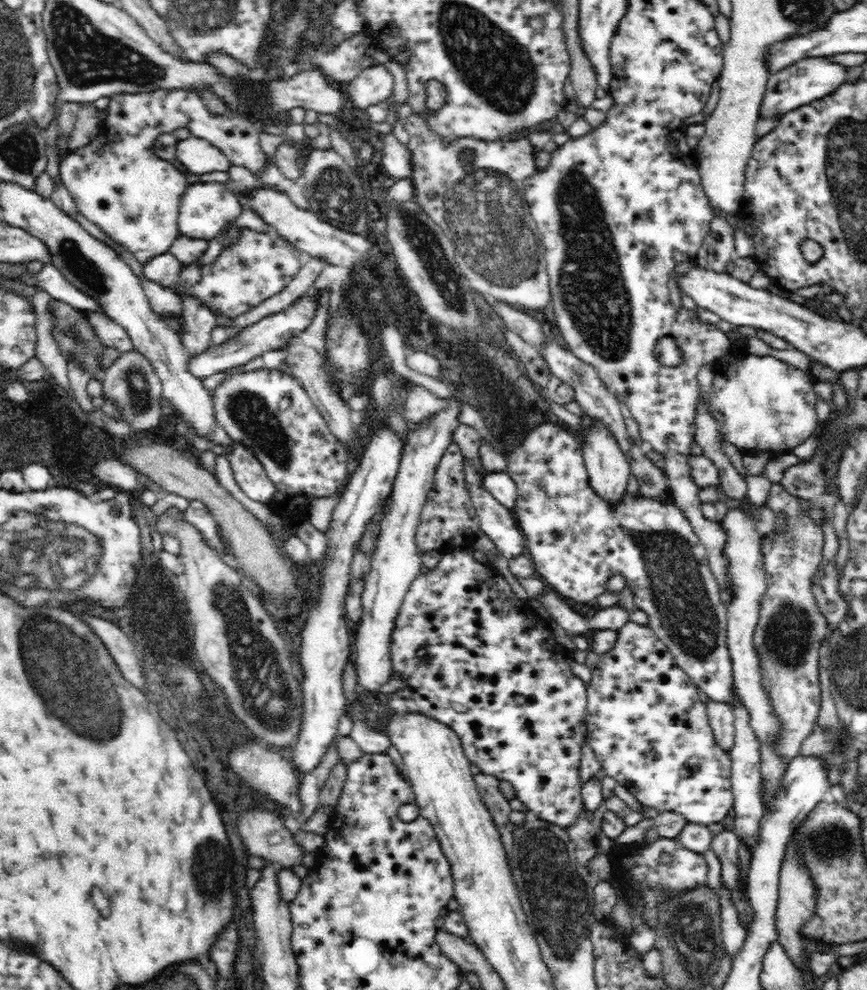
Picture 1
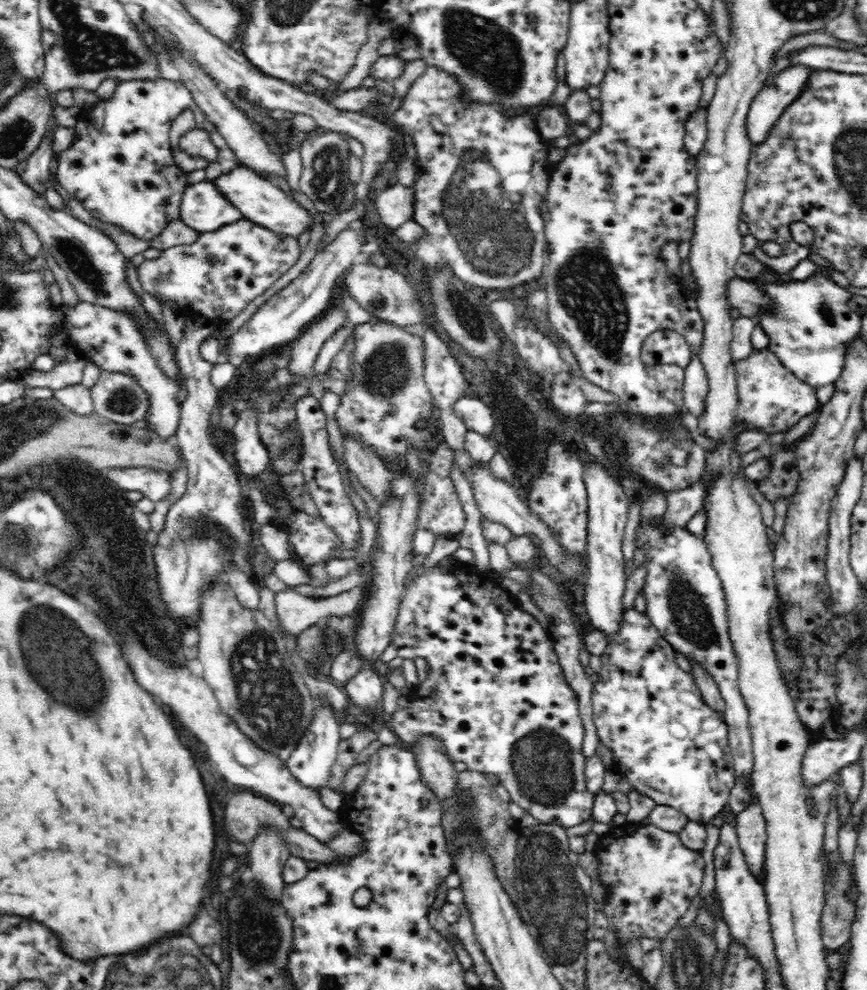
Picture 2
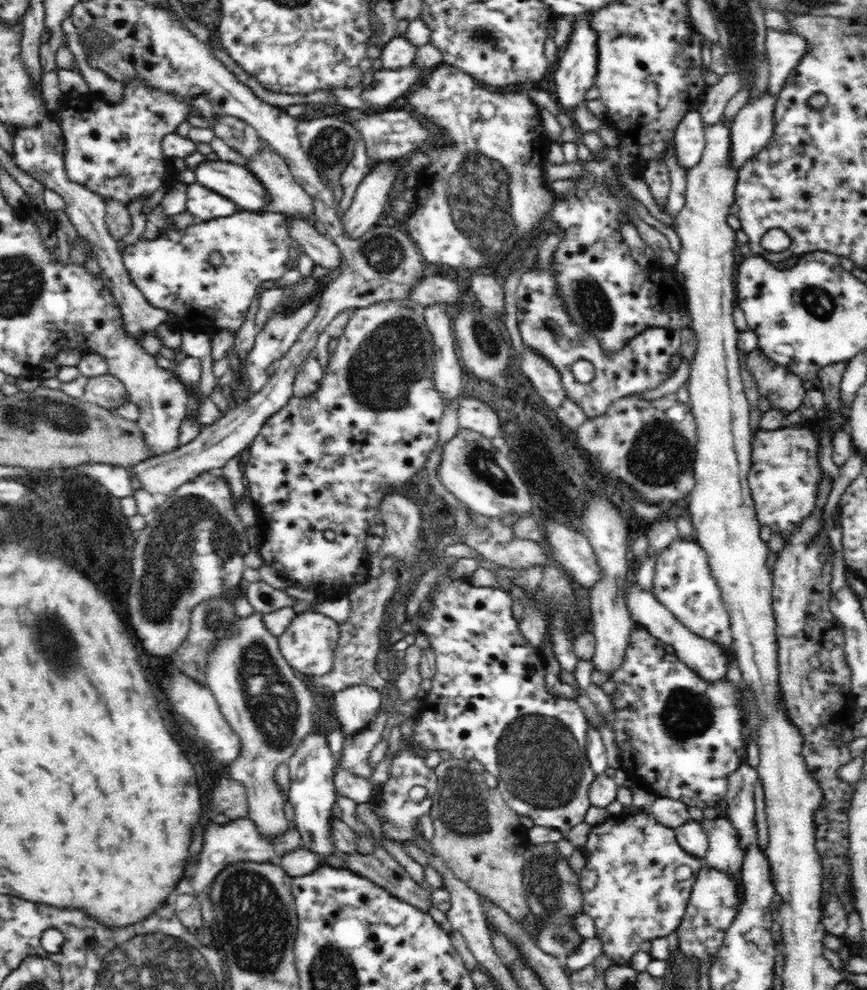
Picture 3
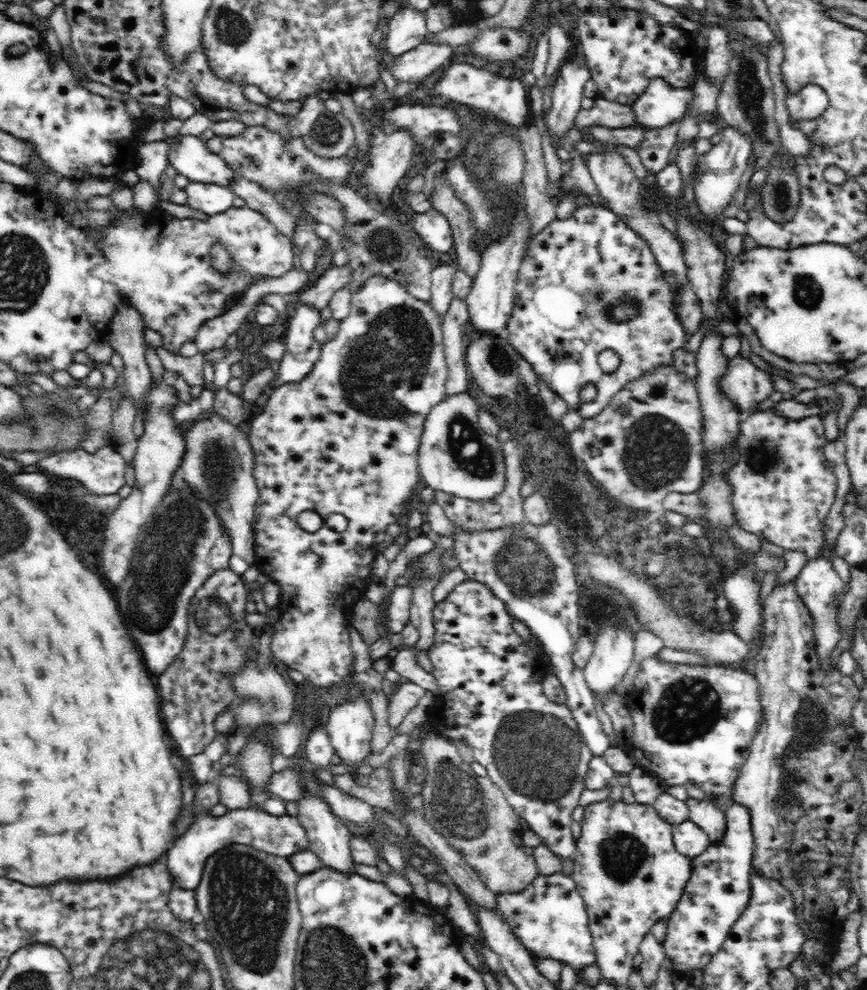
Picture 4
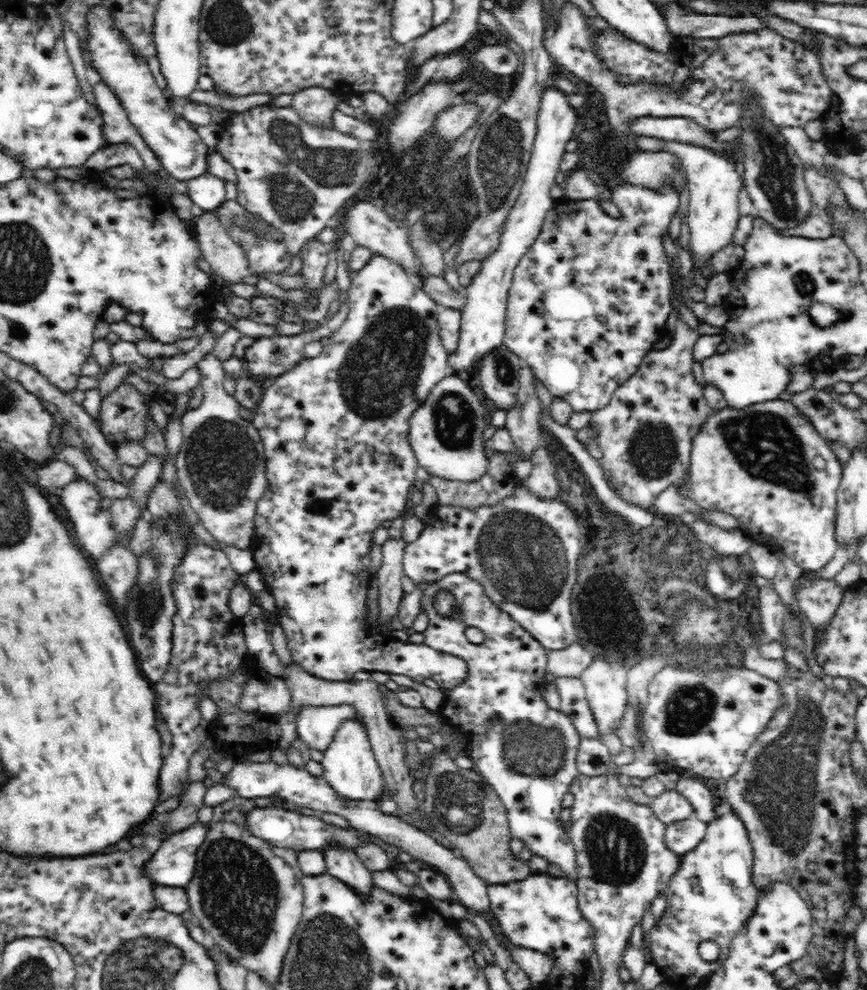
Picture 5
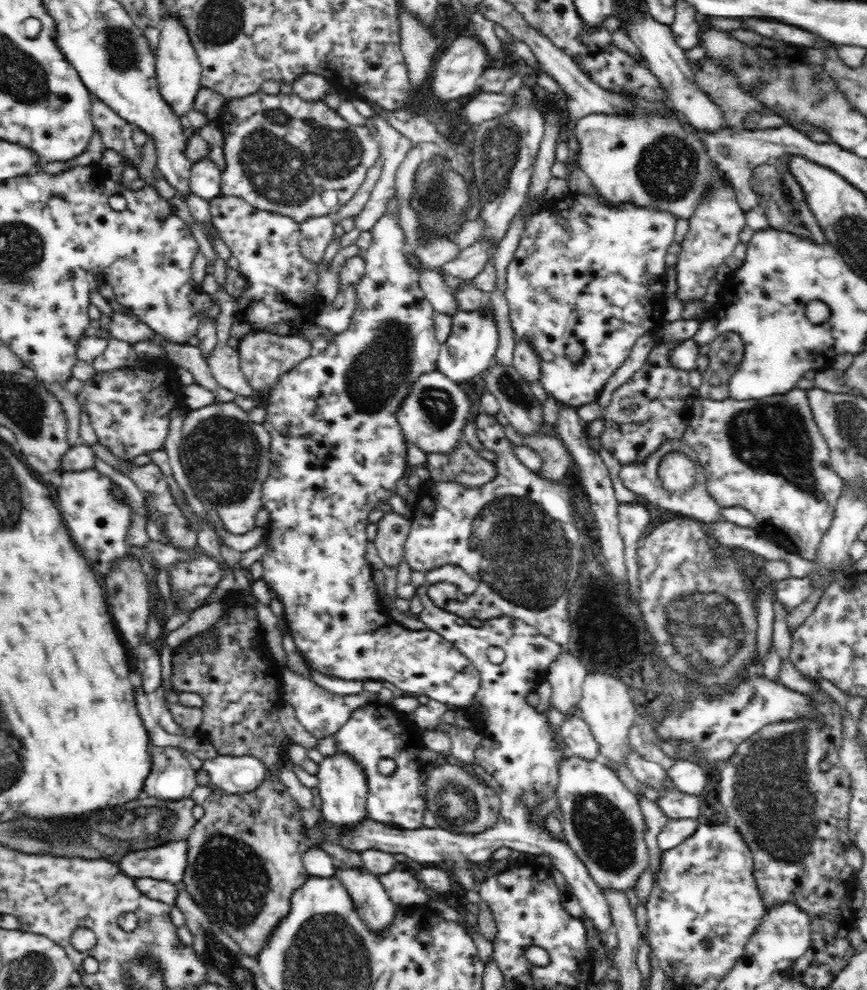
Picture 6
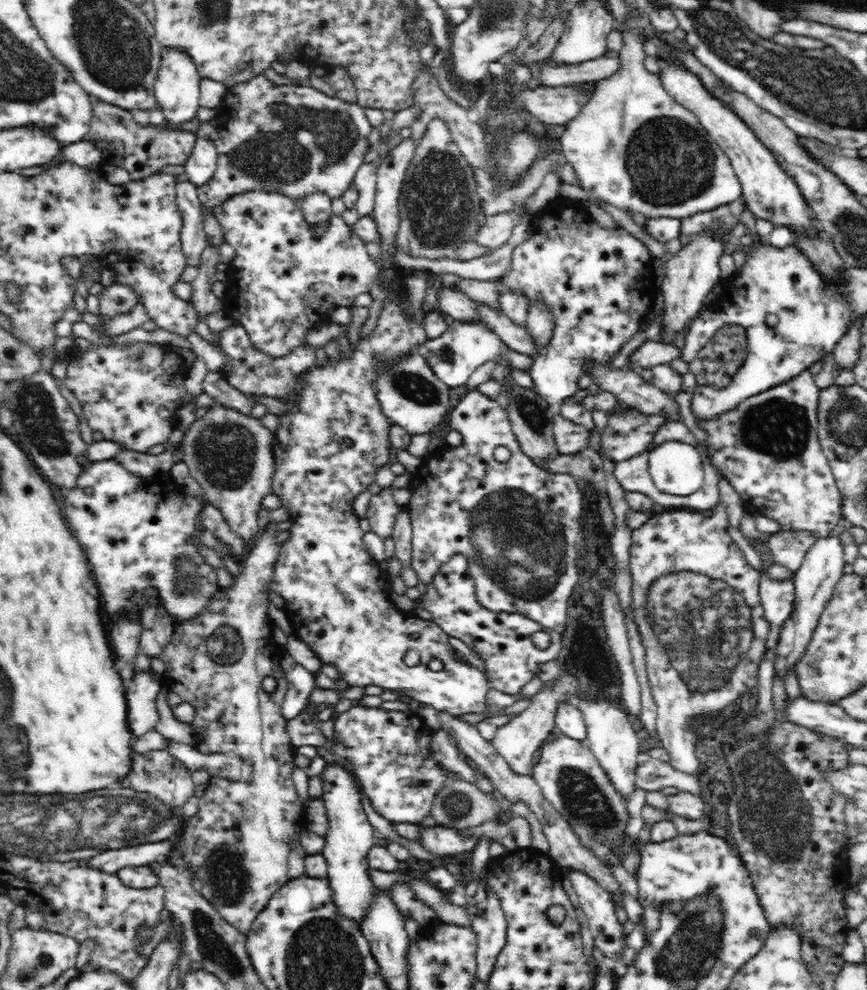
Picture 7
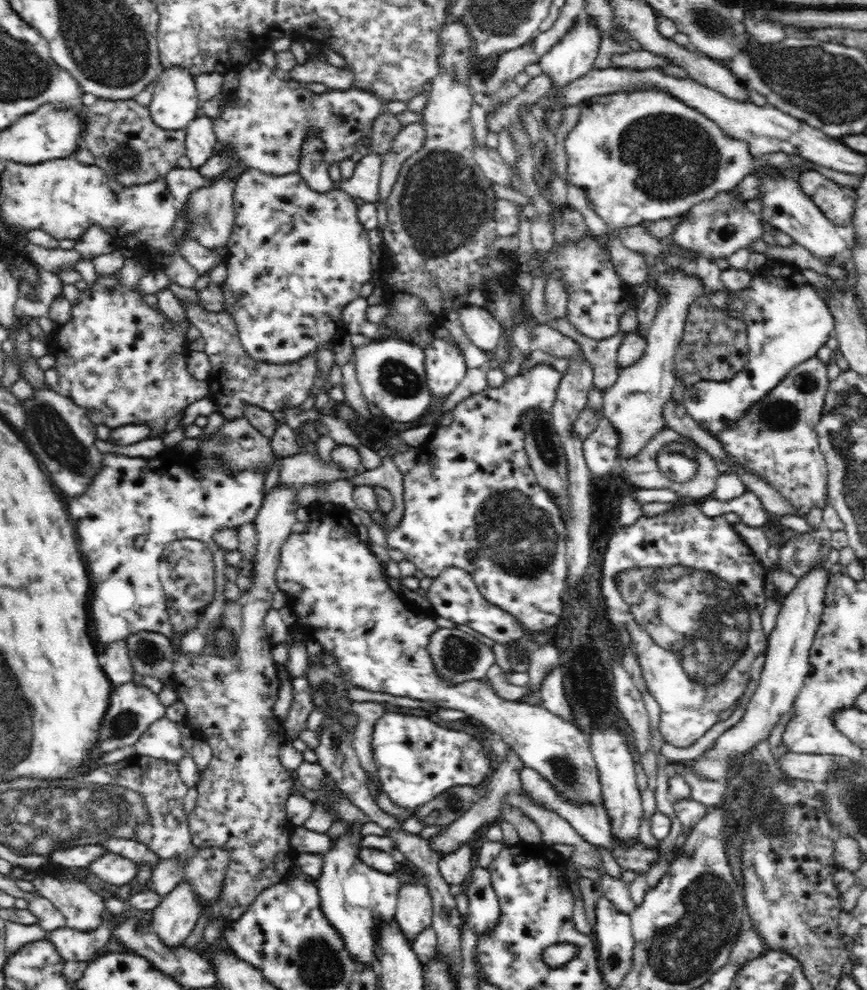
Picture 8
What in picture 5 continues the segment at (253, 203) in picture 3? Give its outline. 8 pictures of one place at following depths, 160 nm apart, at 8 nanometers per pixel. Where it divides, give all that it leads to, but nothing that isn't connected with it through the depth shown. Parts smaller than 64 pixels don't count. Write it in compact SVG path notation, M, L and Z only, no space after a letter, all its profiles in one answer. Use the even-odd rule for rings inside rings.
M94 5L87 14L89 20L89 37L87 47L91 56L91 63L97 68L97 79L103 80L108 86L114 88L116 96L120 98L122 107L126 108L127 115L130 116L132 124L138 129L138 132L142 135L142 138L146 140L146 144L154 150L154 154L158 156L158 160L162 163L164 170L170 174L170 176L176 180L192 180L197 176L202 176L207 172L208 161L210 156L209 148L206 143L200 139L200 136L186 120L182 120L182 117L176 116L177 112L170 108L168 100L164 98L164 94L160 92L160 88L154 82L152 78L152 72L148 70L148 63L142 59L142 57L134 57L130 55L130 45L126 41L126 37L114 29L114 21L112 21L112 13L106 7L102 5Z

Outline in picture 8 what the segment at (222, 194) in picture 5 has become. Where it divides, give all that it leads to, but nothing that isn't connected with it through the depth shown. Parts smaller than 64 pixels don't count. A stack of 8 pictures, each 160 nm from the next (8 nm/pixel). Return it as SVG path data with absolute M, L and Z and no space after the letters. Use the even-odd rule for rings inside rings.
M195 117L189 122L186 129L186 155L190 159L191 170L197 174L201 166L216 154L214 146L217 137L213 129L213 120L206 117Z

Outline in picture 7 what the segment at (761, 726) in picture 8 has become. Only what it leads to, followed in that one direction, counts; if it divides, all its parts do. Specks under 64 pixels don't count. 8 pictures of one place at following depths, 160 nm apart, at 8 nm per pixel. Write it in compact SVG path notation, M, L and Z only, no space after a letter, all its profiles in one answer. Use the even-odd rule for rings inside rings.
M836 535L817 539L808 549L800 568L793 574L796 600L793 603L792 614L789 614L781 626L776 658L776 670L780 672L782 680L786 670L794 668L794 664L798 664L803 656L804 649L807 648L816 625L819 624L820 614L824 612L825 606L834 594L833 590L844 574L843 568L847 563L844 561L843 547L840 537Z

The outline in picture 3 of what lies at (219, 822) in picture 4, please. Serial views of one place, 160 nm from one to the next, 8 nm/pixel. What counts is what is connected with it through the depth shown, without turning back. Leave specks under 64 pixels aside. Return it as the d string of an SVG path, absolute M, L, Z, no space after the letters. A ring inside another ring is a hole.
M249 818L236 820L236 822L231 821L226 826L216 826L212 821L207 821L203 827L205 828L203 834L204 848L202 848L200 860L198 860L198 864L190 862L188 868L186 868L186 874L184 874L186 880L192 884L192 888L196 888L196 890L206 890L212 884L212 878L216 878L216 874L232 863L271 862L295 849L301 848L303 845L301 834L296 830L294 825L281 837L278 837L277 841L272 841L272 844L268 839L258 835L256 826L249 821Z

